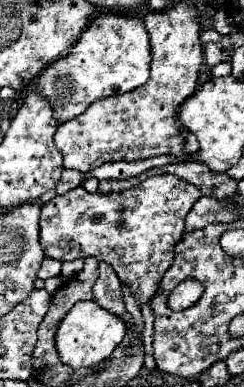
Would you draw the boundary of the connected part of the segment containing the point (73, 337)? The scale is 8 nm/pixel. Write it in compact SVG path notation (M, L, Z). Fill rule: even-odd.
M83 300L77 302L59 324L59 330L55 334L55 346L61 362L71 366L73 370L81 366L99 366L99 362L111 356L111 352L119 346L125 334L127 324L123 322L123 318L111 314L109 310L103 310L103 306L99 306L95 300Z

